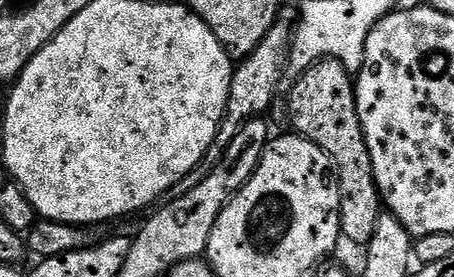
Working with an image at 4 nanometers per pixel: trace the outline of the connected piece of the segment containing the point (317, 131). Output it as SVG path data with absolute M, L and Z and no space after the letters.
M327 58L310 65L295 80L298 81L290 92L290 124L294 127L291 129L329 154L334 164L334 174L338 178L340 226L343 237L347 241L350 239L354 244L365 246L370 243L372 234L376 234L376 222L384 211L384 205L378 197L378 187L372 170L372 154L368 154L368 142L364 138L364 130L360 126L360 114L356 110L355 77L340 61Z

